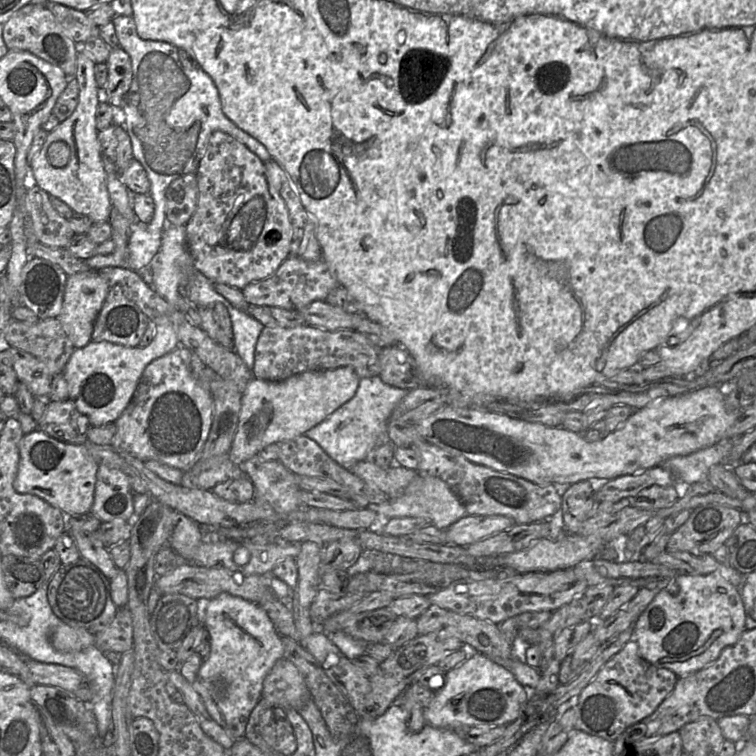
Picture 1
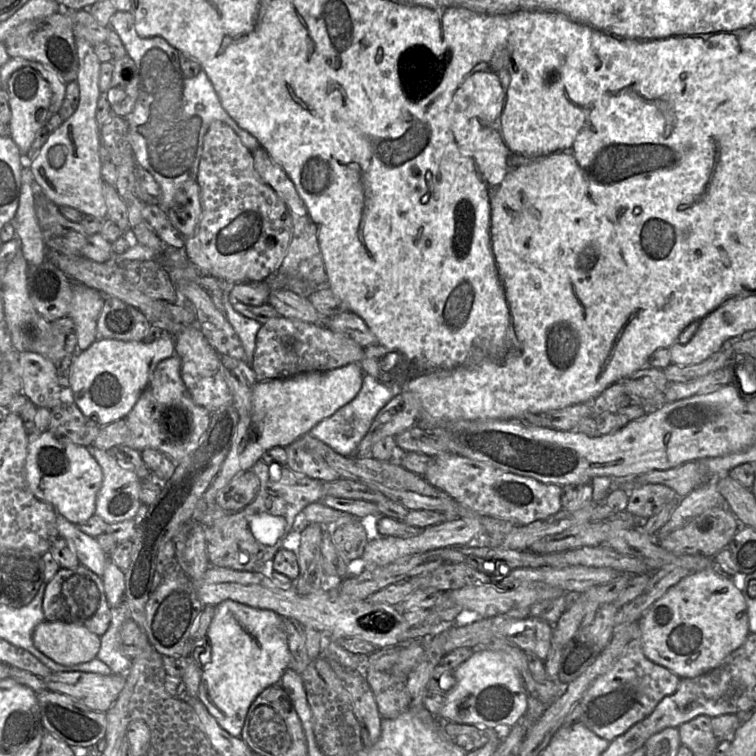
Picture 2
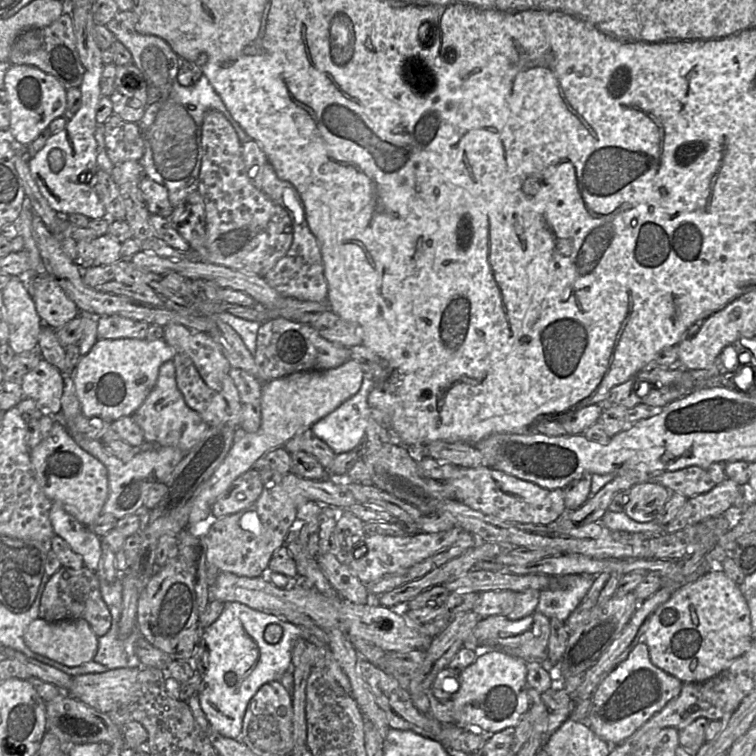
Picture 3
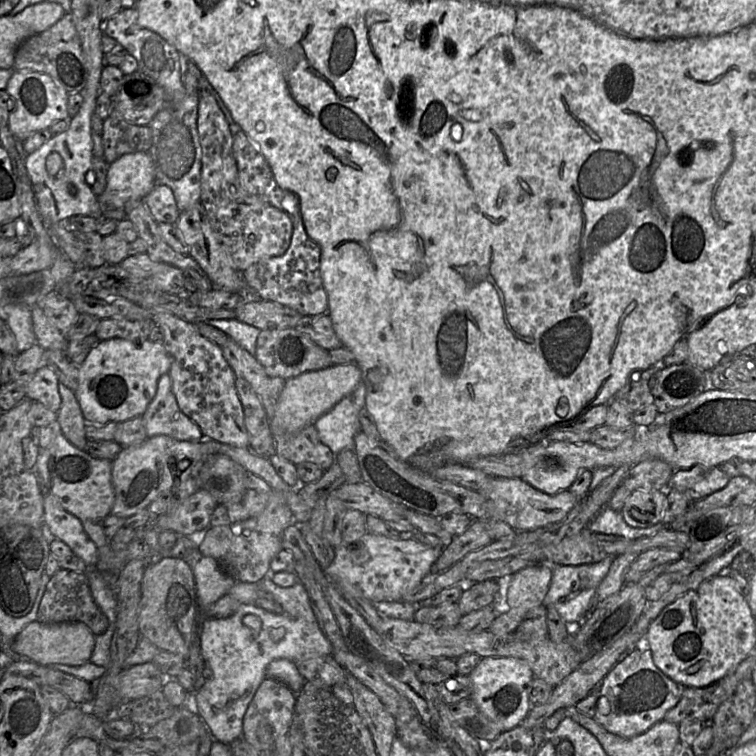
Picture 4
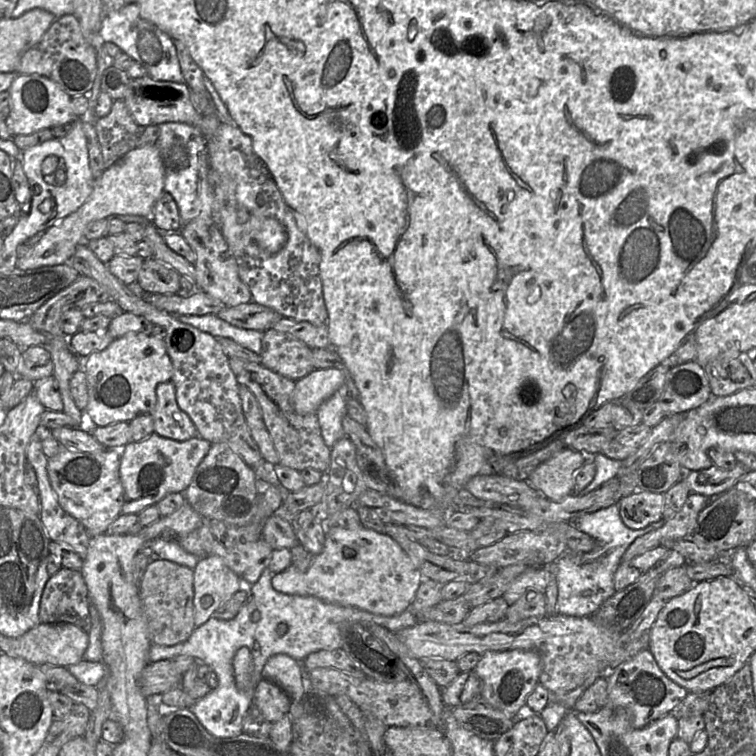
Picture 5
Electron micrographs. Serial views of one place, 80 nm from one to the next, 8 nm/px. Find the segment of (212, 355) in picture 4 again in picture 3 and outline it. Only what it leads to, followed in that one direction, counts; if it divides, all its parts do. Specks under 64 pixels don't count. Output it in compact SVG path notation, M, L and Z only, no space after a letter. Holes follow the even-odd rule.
M181 324L166 325L163 339L174 349L176 382L187 405L198 412L209 426L231 425L238 428L241 417L240 397L229 375L231 365L218 344L208 333Z

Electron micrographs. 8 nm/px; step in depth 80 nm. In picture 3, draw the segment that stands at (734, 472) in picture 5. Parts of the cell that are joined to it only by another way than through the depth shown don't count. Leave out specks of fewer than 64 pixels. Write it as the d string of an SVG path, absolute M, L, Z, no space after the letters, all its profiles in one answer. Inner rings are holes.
M713 463L708 467L690 466L675 471L659 472L653 481L686 498L706 493L726 478L724 466Z

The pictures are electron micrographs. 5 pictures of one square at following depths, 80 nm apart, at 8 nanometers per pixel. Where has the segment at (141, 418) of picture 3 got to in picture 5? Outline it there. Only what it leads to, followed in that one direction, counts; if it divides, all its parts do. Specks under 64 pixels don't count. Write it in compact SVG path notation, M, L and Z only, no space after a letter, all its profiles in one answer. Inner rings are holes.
M172 381L159 383L156 388L156 405L151 412L154 432L177 441L198 436L198 431L189 415L177 403L175 385Z

